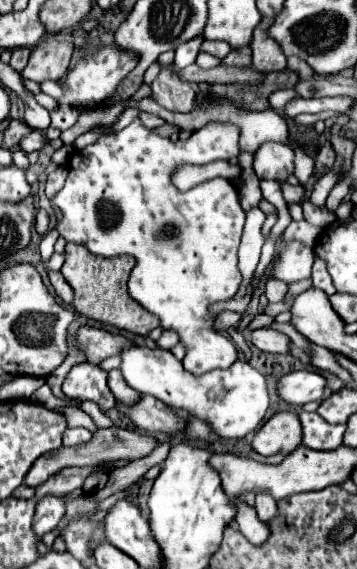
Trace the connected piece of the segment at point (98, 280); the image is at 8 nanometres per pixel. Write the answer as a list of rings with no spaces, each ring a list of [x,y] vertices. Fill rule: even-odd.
[[[66,244],[66,262],[62,266],[62,274],[66,282],[74,290],[74,302],[72,306],[76,308],[78,314],[98,320],[102,324],[114,326],[118,330],[128,330],[138,336],[146,336],[150,330],[158,326],[156,316],[152,316],[148,310],[144,310],[136,300],[128,296],[126,282],[128,274],[134,268],[134,258],[132,256],[116,256],[116,258],[100,258],[96,254],[90,254],[86,248],[80,248],[78,244]]]

